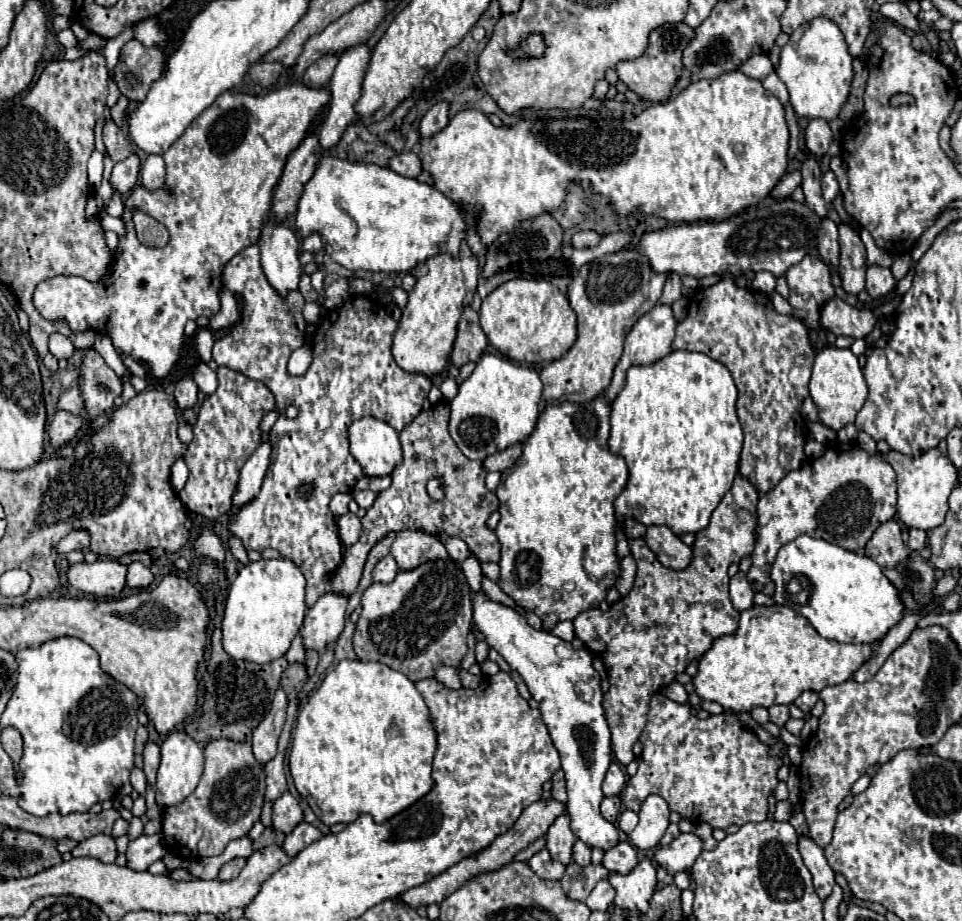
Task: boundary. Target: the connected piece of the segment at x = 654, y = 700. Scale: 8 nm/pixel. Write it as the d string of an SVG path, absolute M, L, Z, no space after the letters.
M661 691L651 695L649 721L643 729L639 741L643 743L643 753L639 757L637 775L633 775L623 791L623 803L631 811L639 811L641 803L649 795L661 795L669 811L679 813L683 819L697 823L709 823L713 829L727 829L729 825L741 825L749 821L765 821L769 813L769 795L773 795L779 779L777 771L783 765L779 757L769 755L769 745L761 743L759 737L747 731L735 713L709 715L707 719L697 719L691 715L687 703L675 703Z

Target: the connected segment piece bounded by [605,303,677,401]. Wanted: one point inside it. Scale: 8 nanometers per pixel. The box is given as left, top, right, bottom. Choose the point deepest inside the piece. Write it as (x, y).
(651, 339)

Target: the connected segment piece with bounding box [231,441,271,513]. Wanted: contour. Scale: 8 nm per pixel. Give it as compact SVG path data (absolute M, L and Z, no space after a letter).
M263 441L255 453L247 459L247 463L241 469L241 479L237 485L237 491L233 495L233 509L231 513L235 513L239 507L243 507L245 503L249 503L261 489L265 471L269 467L269 455L271 455L271 443Z

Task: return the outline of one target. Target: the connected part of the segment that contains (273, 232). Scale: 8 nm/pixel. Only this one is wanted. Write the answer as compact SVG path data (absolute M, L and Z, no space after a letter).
M267 219L257 245L261 249L261 267L271 287L281 297L295 291L301 279L299 243L295 233L287 225Z

